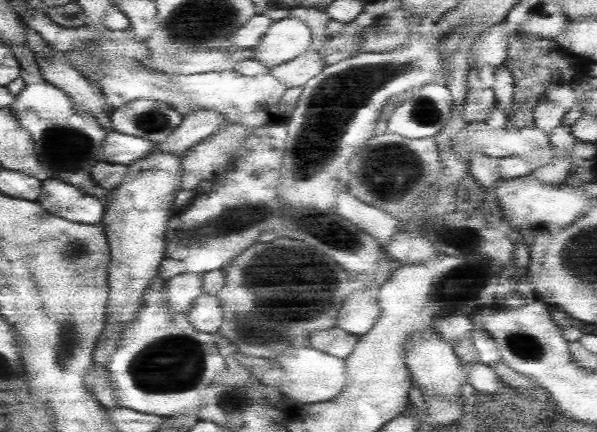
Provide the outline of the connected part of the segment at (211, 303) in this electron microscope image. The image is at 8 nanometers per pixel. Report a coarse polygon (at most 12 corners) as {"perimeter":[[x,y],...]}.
{"perimeter":[[202,293],[188,314],[199,331],[223,323],[217,294]]}

